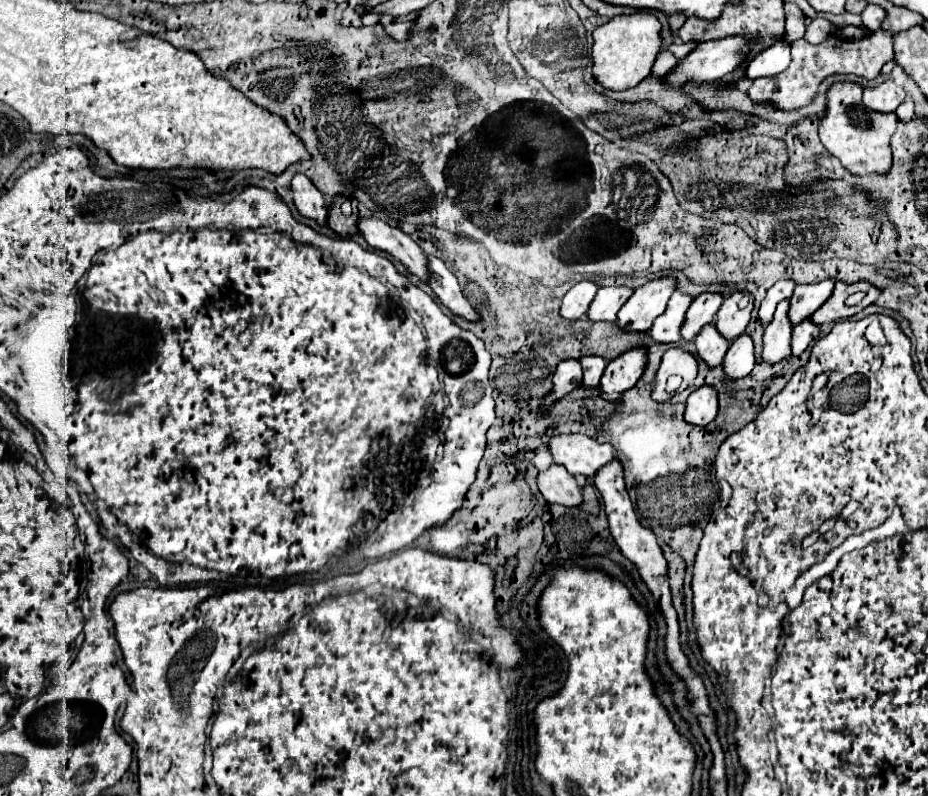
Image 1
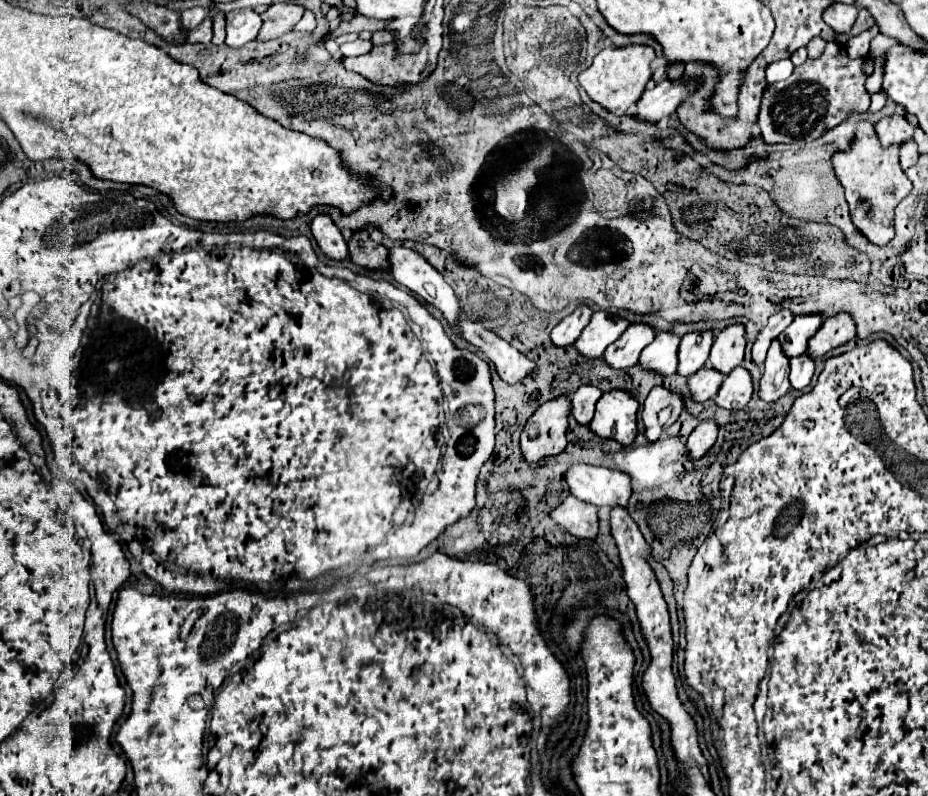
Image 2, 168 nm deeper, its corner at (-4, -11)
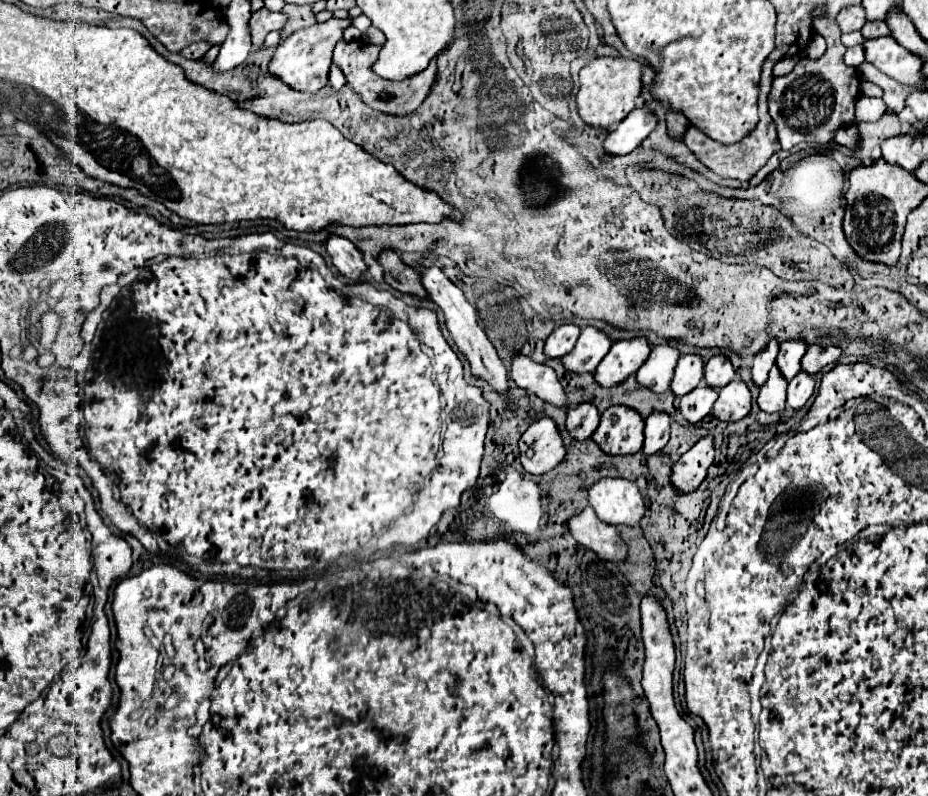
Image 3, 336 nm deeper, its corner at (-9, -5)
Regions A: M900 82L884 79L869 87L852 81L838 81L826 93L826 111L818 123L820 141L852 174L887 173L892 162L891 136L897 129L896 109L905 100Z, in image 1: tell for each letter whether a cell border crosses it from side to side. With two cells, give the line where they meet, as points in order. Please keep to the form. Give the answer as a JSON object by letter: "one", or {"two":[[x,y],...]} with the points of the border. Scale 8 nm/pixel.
{"A":{"two":[[863,87],[862,102],[864,104],[873,111],[894,112]]}}

